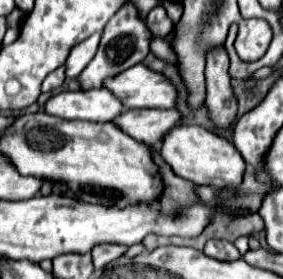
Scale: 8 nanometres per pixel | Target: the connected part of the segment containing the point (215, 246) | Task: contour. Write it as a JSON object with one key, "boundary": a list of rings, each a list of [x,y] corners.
{"boundary":[[[209,240],[205,244],[205,250],[203,250],[209,258],[215,258],[215,260],[223,260],[223,262],[231,262],[231,260],[237,260],[241,258],[239,250],[231,244],[231,242],[225,242],[225,240]]]}

